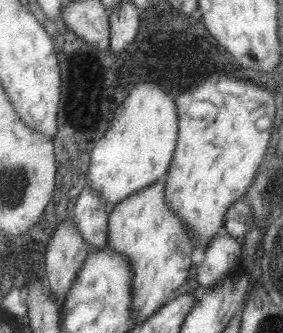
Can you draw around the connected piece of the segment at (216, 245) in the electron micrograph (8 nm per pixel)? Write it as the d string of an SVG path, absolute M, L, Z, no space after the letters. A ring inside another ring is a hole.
M214 235L208 244L204 246L203 260L196 267L195 281L199 284L200 290L211 289L219 285L218 281L223 277L231 276L240 266L241 241L228 235Z

